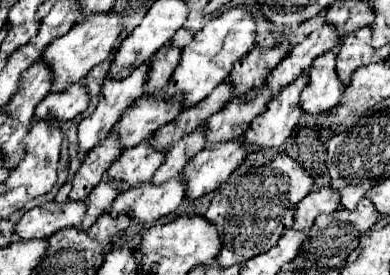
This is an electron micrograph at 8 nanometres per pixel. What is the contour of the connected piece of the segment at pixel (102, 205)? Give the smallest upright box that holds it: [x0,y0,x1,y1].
[81,180,121,230]

